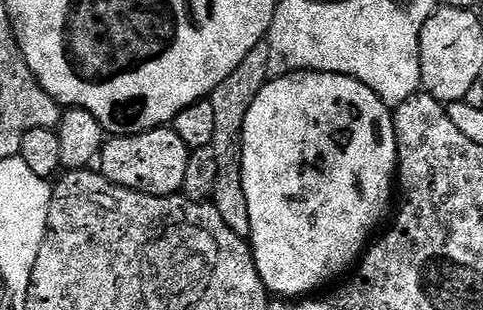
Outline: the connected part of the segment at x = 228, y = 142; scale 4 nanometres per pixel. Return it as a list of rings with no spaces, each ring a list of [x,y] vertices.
[[[268,40],[260,41],[249,52],[247,59],[215,87],[211,95],[215,107],[215,139],[211,148],[219,159],[219,179],[215,179],[215,191],[211,198],[211,204],[223,215],[223,223],[235,231],[235,235],[248,238],[251,231],[251,211],[247,211],[247,195],[243,195],[243,171],[241,170],[241,140],[243,139],[243,127],[247,123],[247,111],[251,103],[263,91],[269,75],[269,43]]]

